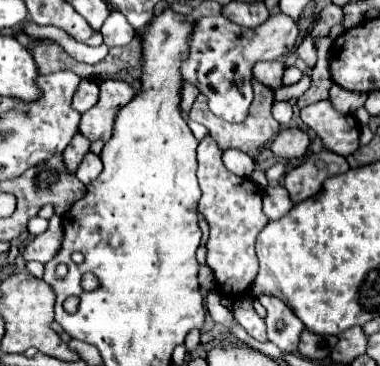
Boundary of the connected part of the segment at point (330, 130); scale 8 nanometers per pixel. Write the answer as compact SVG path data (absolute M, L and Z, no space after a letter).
M329 99L301 109L301 121L311 127L323 145L343 157L359 147L359 125L353 115L337 111Z

